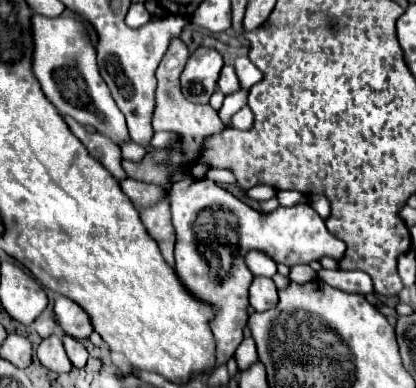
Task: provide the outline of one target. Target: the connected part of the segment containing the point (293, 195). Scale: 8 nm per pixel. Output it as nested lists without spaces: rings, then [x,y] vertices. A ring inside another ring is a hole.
[[[282,190],[282,192],[278,192],[276,198],[278,198],[280,206],[296,206],[300,202],[306,202],[306,196],[296,190]]]

